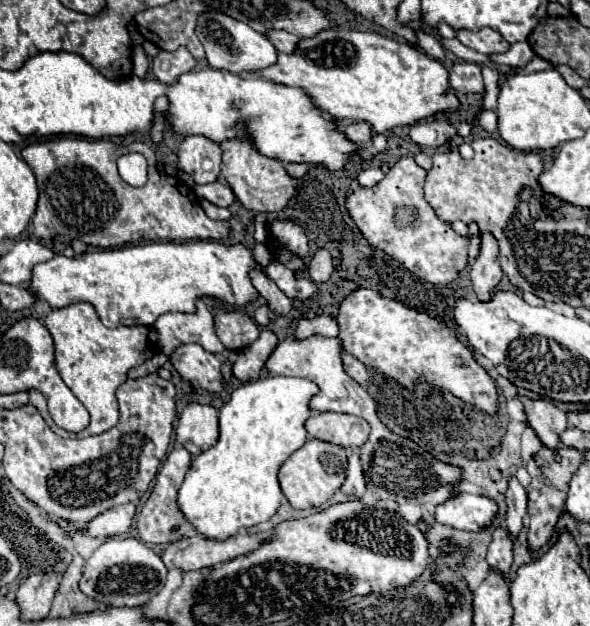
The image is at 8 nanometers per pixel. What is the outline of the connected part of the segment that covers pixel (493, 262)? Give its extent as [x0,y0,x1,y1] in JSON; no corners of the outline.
[470,233,502,301]

